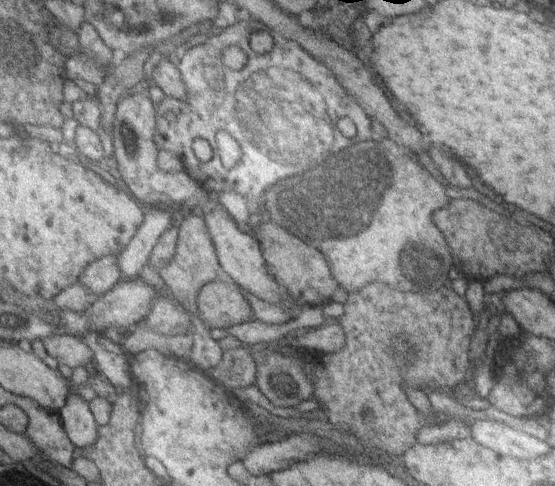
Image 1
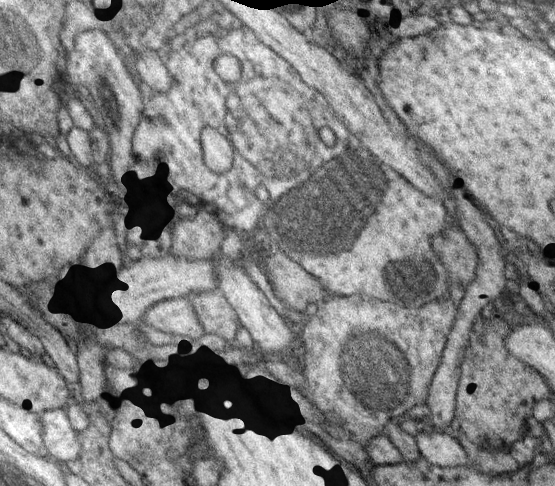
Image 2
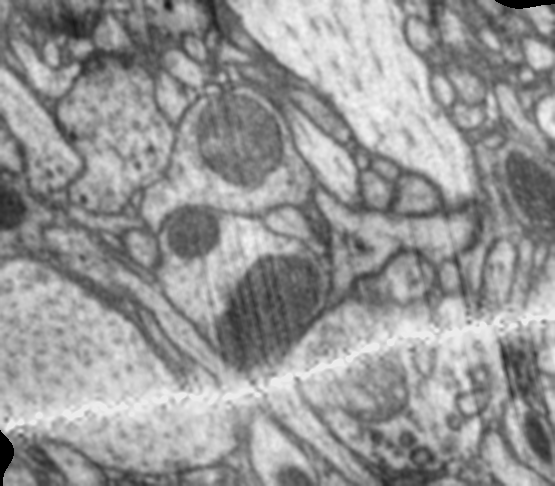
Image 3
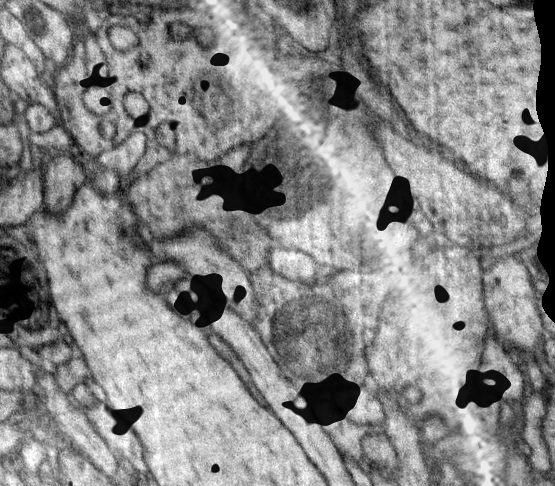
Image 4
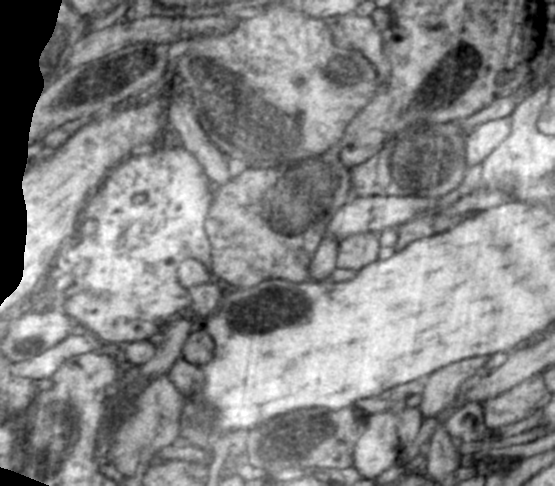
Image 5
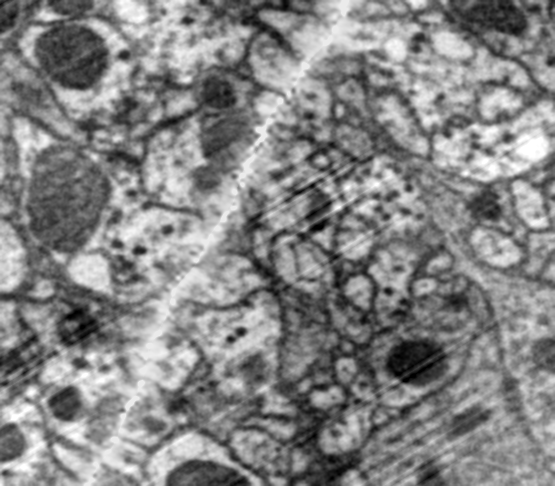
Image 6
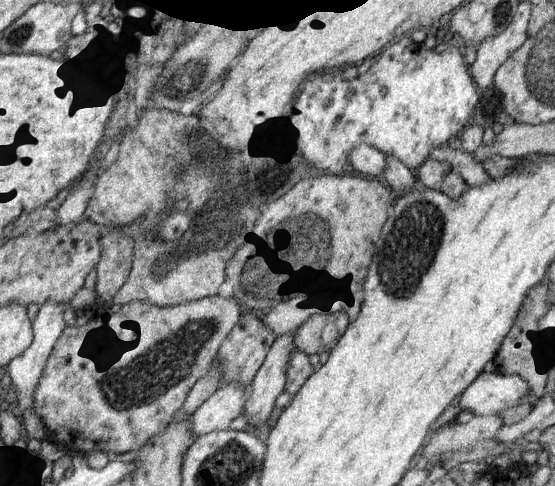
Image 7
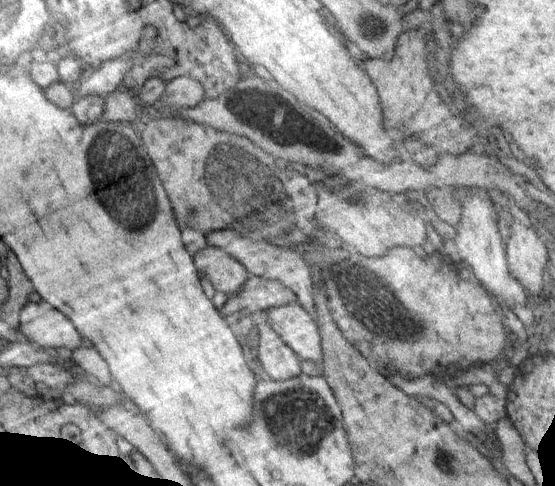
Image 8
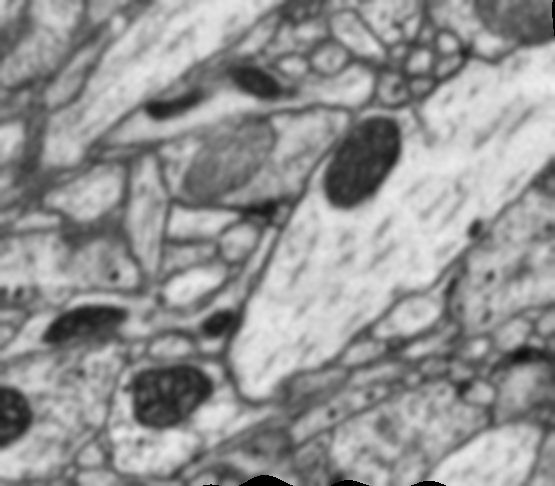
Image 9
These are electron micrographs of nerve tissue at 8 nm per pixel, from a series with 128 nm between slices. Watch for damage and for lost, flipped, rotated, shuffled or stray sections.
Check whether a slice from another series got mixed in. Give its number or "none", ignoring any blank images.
6

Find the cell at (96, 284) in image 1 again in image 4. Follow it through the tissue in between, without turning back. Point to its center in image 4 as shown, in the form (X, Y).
(64, 176)

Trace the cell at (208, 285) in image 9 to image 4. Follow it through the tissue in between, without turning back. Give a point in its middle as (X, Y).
(360, 407)

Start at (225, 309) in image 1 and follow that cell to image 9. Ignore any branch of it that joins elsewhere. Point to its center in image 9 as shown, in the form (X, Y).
(236, 243)

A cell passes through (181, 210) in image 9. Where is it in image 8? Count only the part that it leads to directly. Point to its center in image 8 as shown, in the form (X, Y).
(281, 265)

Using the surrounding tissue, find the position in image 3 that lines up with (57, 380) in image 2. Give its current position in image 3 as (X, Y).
(549, 126)

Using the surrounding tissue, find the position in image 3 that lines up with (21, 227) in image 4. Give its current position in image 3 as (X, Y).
(538, 256)

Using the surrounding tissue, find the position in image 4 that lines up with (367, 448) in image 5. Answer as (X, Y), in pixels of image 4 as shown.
(12, 358)

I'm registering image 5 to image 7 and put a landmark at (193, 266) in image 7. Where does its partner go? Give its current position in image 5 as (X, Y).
(326, 104)

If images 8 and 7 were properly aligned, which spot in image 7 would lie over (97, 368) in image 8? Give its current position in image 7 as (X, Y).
(436, 432)

